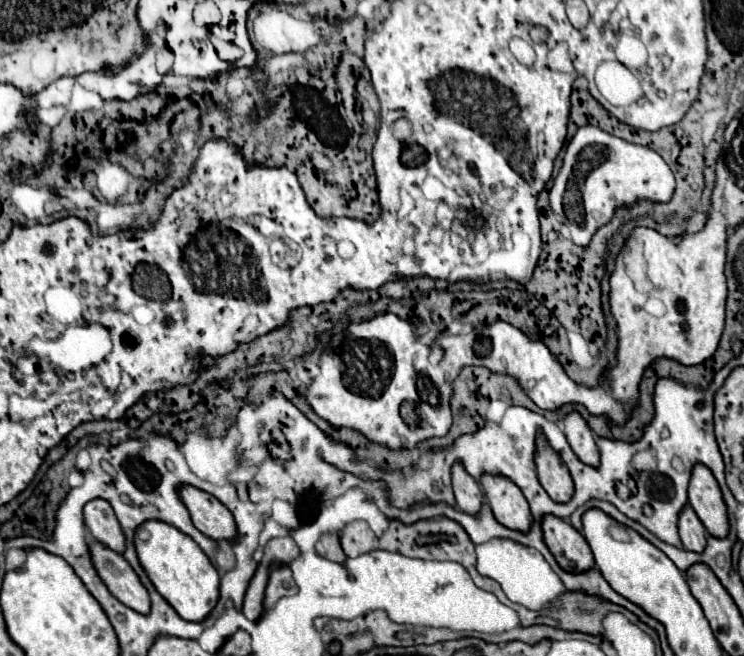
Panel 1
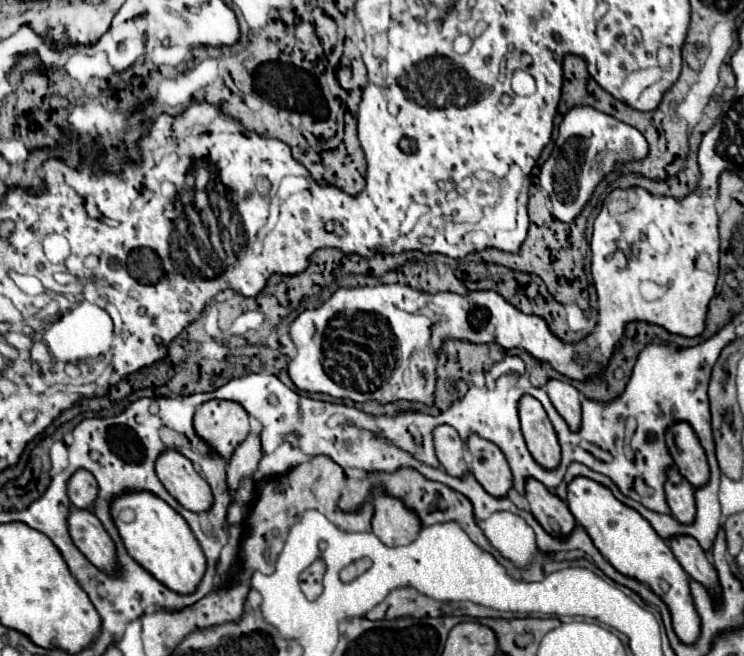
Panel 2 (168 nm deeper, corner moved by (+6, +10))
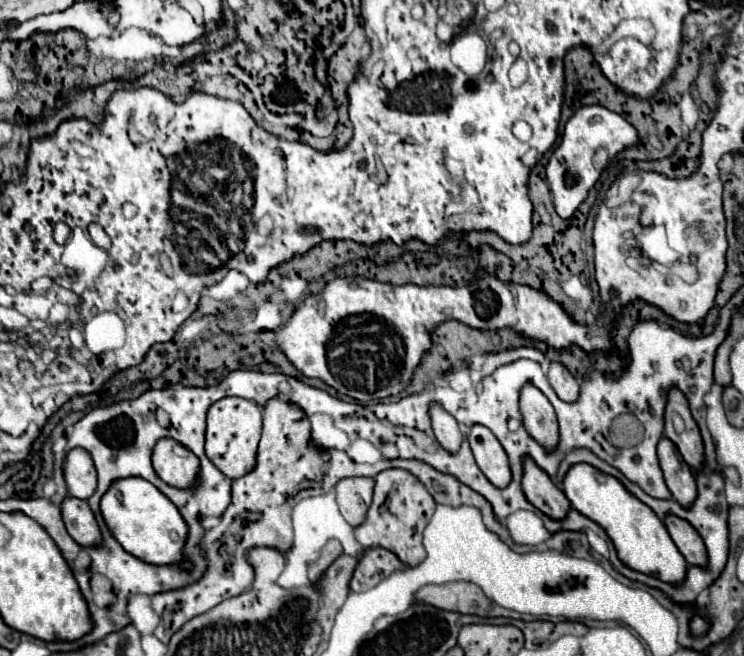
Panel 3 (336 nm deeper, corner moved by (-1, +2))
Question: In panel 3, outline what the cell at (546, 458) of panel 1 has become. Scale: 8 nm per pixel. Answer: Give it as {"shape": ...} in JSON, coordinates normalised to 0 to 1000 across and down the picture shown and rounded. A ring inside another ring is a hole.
{"shape":[[[704,585],[699,598],[699,628],[710,662],[731,683],[742,686],[750,677],[750,643],[739,610],[718,588]]]}

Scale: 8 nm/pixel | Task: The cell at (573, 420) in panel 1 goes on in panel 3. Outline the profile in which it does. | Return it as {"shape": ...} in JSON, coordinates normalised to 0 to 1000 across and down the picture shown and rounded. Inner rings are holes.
{"shape":[[[739,552],[737,558],[737,582],[742,585],[742,591],[747,595],[747,601],[755,607],[755,610],[774,610],[774,604],[780,601],[780,585],[777,579],[766,570],[766,564],[753,555],[753,552]]]}

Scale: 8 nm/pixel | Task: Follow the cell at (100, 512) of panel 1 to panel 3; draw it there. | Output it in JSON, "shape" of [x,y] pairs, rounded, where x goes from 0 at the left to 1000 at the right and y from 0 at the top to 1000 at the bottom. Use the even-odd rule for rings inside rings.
{"shape":[[[97,683],[86,698],[86,732],[91,753],[118,762],[129,747],[129,713],[113,683]]]}

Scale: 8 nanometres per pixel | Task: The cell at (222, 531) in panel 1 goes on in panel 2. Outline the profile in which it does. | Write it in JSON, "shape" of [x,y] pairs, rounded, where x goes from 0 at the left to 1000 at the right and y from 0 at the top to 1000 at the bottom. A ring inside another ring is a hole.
{"shape":[[[222,689],[208,704],[211,726],[224,750],[257,780],[278,780],[286,771],[281,738],[259,716],[259,707],[241,689]]]}

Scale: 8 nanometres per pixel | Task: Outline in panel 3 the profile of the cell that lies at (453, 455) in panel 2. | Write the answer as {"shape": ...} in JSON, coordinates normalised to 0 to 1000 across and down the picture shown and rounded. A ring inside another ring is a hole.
{"shape":[[[589,613],[578,616],[578,643],[581,643],[581,655],[589,668],[589,674],[602,686],[602,689],[613,689],[613,683],[618,683],[618,671],[621,671],[621,659],[616,652],[616,643],[608,631],[602,631]]]}

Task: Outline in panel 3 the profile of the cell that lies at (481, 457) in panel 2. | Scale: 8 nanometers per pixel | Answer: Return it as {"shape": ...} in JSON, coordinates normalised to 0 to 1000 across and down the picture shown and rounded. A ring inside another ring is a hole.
{"shape":[[[648,646],[632,649],[632,683],[637,689],[640,707],[656,726],[661,738],[669,744],[683,741],[685,735],[685,710],[683,710],[683,695],[669,674],[669,668]]]}

